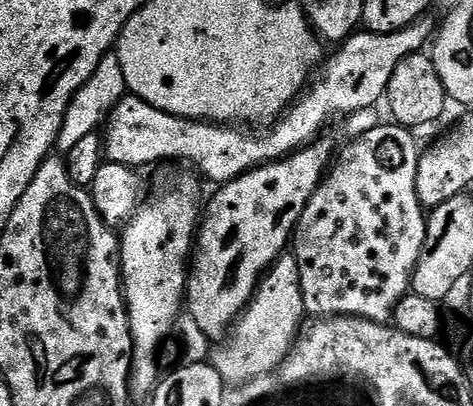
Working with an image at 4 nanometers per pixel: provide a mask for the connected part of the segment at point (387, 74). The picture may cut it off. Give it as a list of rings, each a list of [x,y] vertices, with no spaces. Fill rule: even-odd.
[[[423,16],[411,26],[405,26],[391,34],[376,34],[373,32],[355,32],[337,47],[334,56],[325,63],[326,75],[315,81],[301,95],[300,101],[279,121],[269,128],[262,128],[257,134],[254,128],[239,128],[234,124],[219,124],[216,122],[198,122],[195,118],[181,118],[175,114],[164,112],[152,104],[148,104],[142,98],[125,96],[119,100],[119,104],[111,112],[104,132],[104,154],[107,159],[121,166],[154,166],[157,162],[174,162],[177,158],[187,158],[192,165],[198,166],[197,173],[203,179],[211,178],[217,184],[225,184],[236,180],[241,174],[249,170],[255,170],[258,166],[265,166],[267,162],[277,162],[280,158],[289,158],[302,147],[310,145],[323,133],[322,130],[333,118],[345,119],[352,114],[370,112],[374,105],[385,99],[386,89],[392,80],[392,74],[409,54],[419,53],[426,41],[433,39],[436,34],[436,22],[430,16]]]

